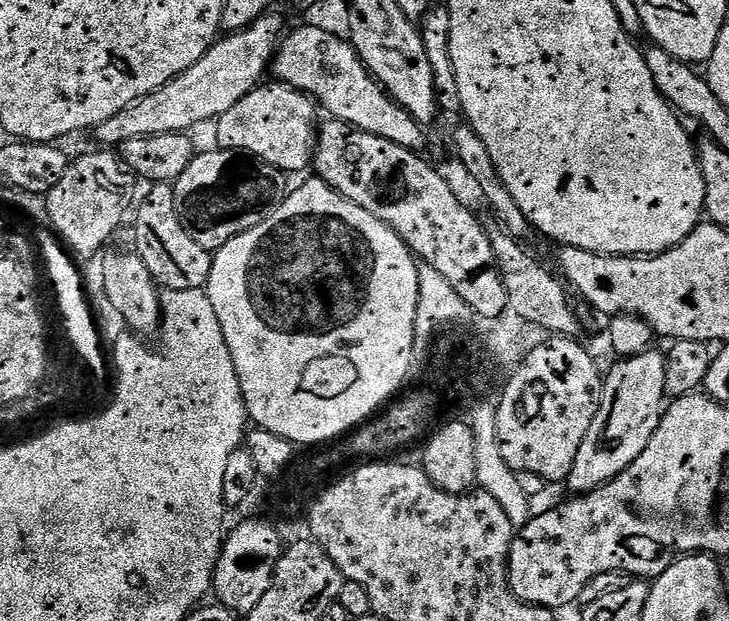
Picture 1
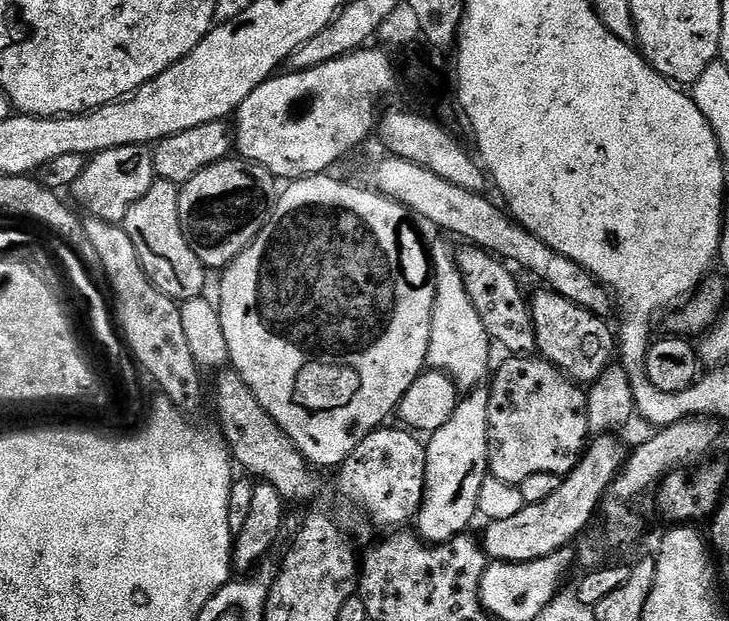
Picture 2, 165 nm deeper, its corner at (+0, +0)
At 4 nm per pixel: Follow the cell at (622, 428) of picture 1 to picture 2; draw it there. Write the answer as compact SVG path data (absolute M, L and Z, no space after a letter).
M600 434L587 445L586 451L580 457L580 461L574 466L574 470L561 479L558 490L550 494L542 502L525 504L522 510L512 518L494 521L487 525L484 536L482 535L482 551L489 561L499 562L501 564L517 564L518 562L530 562L538 558L546 558L554 552L558 552L569 547L568 543L587 526L592 518L592 514L597 513L598 507L605 499L608 489L613 480L616 479L620 469L627 460L629 449L624 448L624 444L619 440L616 434Z

